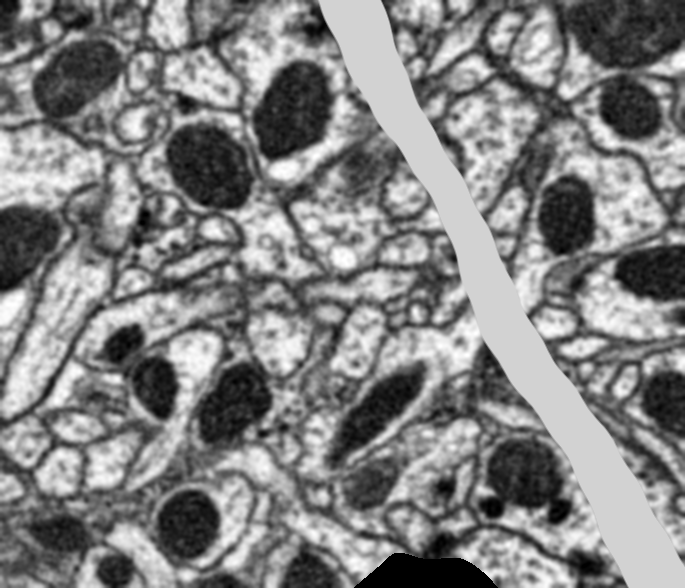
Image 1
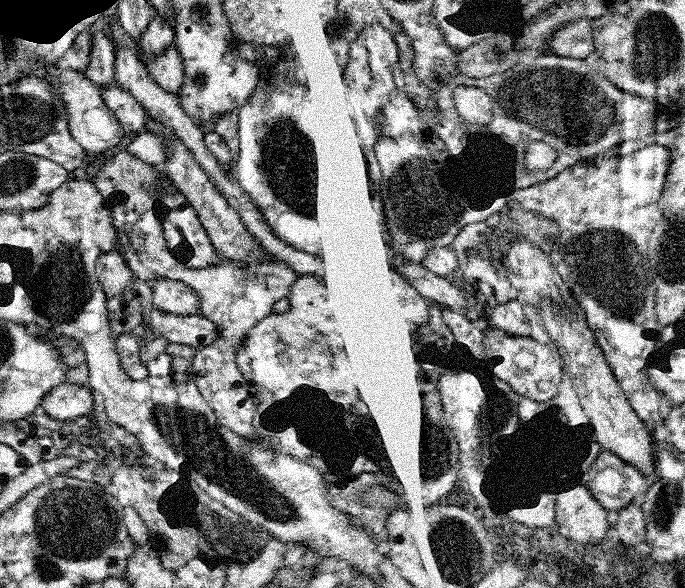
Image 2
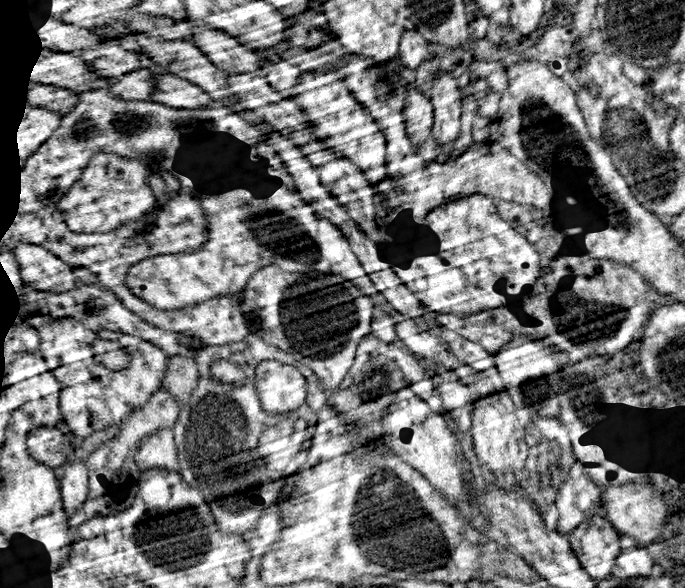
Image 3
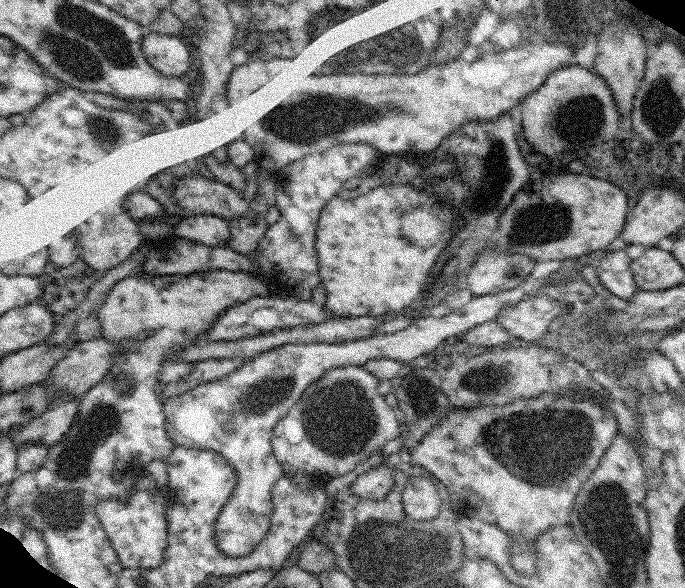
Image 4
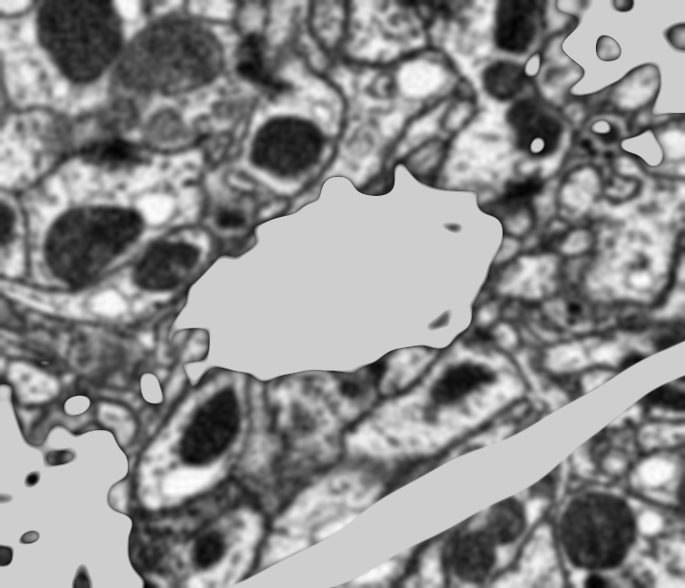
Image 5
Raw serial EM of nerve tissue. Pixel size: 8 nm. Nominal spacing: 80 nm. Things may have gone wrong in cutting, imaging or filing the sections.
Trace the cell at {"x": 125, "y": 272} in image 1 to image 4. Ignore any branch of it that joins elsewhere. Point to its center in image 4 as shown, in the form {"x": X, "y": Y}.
{"x": 489, "y": 334}

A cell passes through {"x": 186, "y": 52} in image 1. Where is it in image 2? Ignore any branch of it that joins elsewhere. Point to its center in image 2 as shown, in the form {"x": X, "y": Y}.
{"x": 402, "y": 115}

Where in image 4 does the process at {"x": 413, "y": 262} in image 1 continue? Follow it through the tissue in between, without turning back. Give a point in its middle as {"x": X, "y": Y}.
{"x": 201, "y": 229}

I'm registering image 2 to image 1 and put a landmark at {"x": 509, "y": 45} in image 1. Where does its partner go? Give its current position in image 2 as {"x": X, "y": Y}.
{"x": 126, "y": 126}

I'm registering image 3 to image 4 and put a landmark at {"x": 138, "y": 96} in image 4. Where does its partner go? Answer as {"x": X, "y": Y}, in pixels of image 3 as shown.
{"x": 479, "y": 3}

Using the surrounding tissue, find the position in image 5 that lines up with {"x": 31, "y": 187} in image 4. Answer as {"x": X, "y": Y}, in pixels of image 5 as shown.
{"x": 644, "y": 186}

